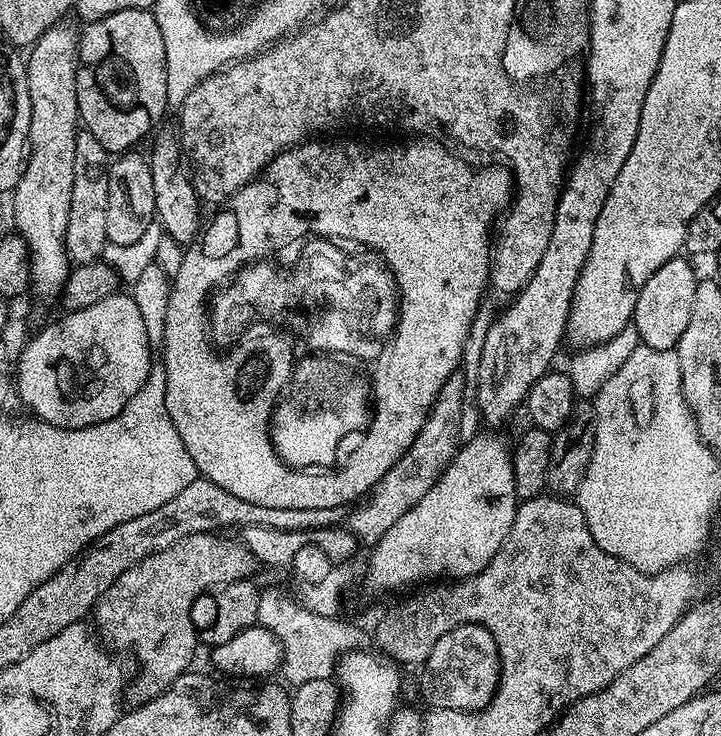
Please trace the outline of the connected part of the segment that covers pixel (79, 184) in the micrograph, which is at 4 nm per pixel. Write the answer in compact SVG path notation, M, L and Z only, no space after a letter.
M76 132L74 142L74 190L70 190L70 222L66 222L66 250L73 265L94 264L101 259L106 238L106 210L110 202L110 153L94 134Z

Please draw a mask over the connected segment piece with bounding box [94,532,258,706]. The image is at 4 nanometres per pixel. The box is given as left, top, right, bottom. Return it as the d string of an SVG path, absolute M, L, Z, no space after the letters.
M203 532L202 534L190 534L174 546L166 546L166 550L158 550L158 554L150 554L142 558L126 574L122 574L102 594L102 598L97 602L94 609L96 616L95 631L99 639L105 645L116 648L129 648L136 655L136 660L140 663L140 673L136 676L136 681L129 683L126 688L126 696L133 705L139 706L158 698L182 673L189 671L193 667L192 659L196 656L196 640L198 644L198 628L192 621L192 607L196 604L196 599L203 592L211 593L228 583L229 580L247 580L255 577L258 561L254 554L250 554L247 544L239 539L227 540L227 535L215 532Z

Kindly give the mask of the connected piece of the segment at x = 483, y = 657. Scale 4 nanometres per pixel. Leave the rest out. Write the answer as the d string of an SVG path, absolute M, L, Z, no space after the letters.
M477 624L458 626L450 630L450 634L442 634L442 638L434 642L421 668L424 669L420 672L420 692L424 695L425 705L449 708L452 712L477 712L492 701L492 696L500 685L500 648L494 642L490 630Z

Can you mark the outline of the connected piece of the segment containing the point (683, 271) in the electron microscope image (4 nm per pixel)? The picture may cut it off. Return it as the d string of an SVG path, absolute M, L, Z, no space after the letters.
M678 254L662 262L662 266L658 266L658 270L654 270L650 278L646 278L632 311L632 323L638 330L643 347L673 350L682 338L682 333L686 331L690 322L690 309L694 306L694 290L698 283L698 275L692 269L693 261L688 260L683 260L683 255Z

